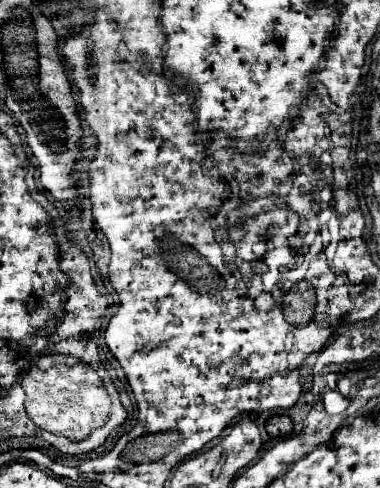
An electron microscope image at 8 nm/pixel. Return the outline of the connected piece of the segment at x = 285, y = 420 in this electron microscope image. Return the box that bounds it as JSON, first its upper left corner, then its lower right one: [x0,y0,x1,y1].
[267,415,293,439]

